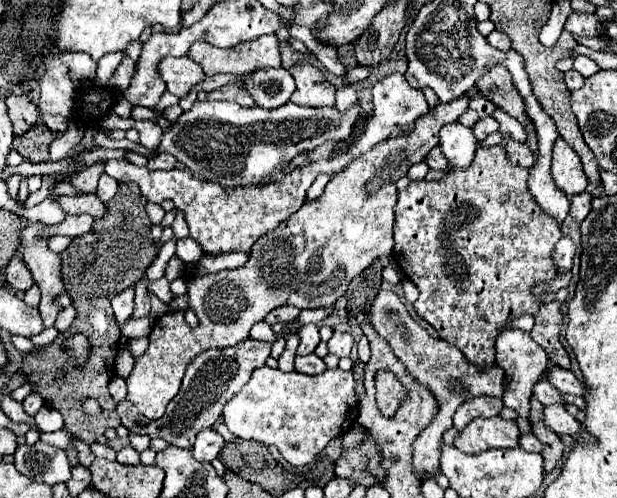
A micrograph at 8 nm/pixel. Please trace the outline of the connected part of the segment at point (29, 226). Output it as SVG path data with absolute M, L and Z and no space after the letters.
M19 215L21 219L23 219L23 227L21 227L21 235L19 235L19 239L21 239L21 247L19 247L19 251L23 253L23 261L27 263L27 267L31 267L31 273L35 275L35 283L39 285L39 289L41 289L41 303L39 303L39 311L41 311L41 317L43 317L43 323L45 323L45 327L53 327L55 325L55 319L57 319L57 315L63 311L61 309L61 305L57 303L57 295L63 291L63 277L61 277L61 255L59 253L53 253L51 249L49 249L49 239L45 237L41 237L39 233L47 227L45 223L41 223L41 221L31 221L31 219L27 219L27 217L23 217L23 215Z

